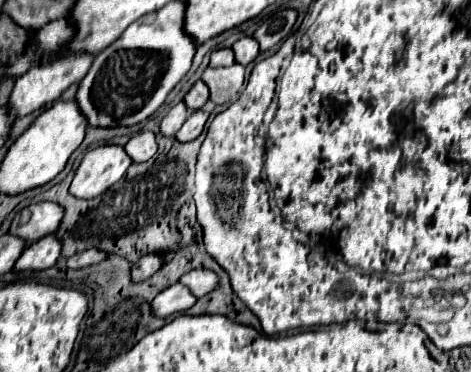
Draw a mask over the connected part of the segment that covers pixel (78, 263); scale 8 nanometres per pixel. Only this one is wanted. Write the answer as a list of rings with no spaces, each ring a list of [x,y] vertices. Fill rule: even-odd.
[[[88,249],[88,251],[76,253],[76,257],[70,257],[68,263],[66,263],[66,267],[68,267],[68,269],[82,269],[82,267],[100,263],[102,259],[104,259],[104,253],[100,253],[98,249]]]

